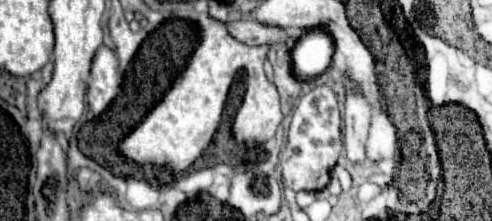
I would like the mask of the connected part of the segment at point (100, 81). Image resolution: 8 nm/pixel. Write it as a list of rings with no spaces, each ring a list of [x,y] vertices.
[[[100,46],[90,70],[88,104],[94,114],[100,114],[120,92],[120,76],[116,72],[118,60],[112,48]]]

